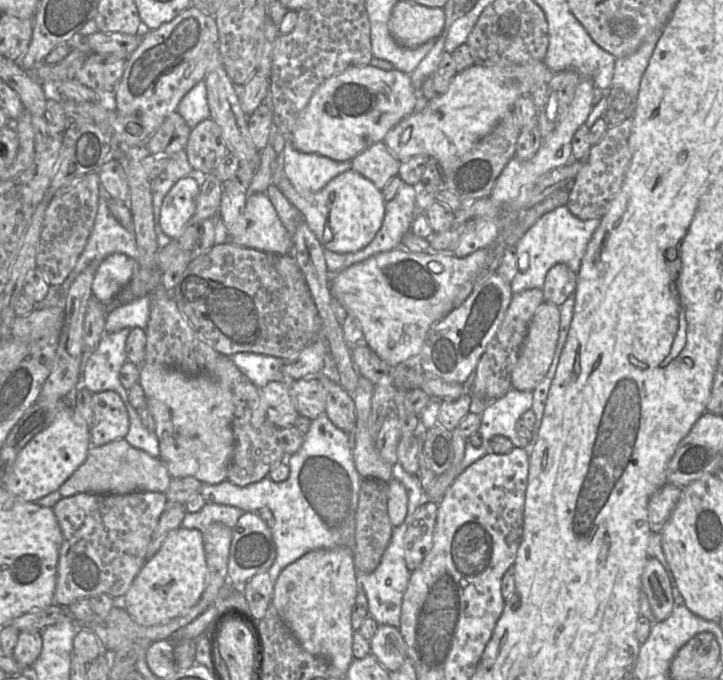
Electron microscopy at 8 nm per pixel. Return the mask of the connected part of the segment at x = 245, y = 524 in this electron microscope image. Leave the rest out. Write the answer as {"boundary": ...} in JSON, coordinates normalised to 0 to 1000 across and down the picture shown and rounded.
{"boundary":[[[339,753],[321,778],[315,859],[339,860],[351,846],[371,841],[380,821],[375,778],[354,753]]]}

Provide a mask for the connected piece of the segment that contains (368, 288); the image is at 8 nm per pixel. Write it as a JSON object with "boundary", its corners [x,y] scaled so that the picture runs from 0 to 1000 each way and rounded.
{"boundary":[[[687,351],[676,363],[640,379],[615,371],[573,372],[557,363],[524,372],[458,404],[456,431],[477,451],[480,463],[487,462],[499,474],[502,503],[530,531],[548,540],[553,534],[580,526],[591,491],[604,474],[631,453],[629,437],[638,421],[647,412],[656,412],[683,368],[686,356]]]}

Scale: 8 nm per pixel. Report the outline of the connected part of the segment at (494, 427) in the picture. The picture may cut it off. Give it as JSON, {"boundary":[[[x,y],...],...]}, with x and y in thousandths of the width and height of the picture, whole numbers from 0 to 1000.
{"boundary":[[[707,572],[692,587],[674,596],[667,609],[661,637],[665,641],[665,656],[656,657],[645,651],[643,669],[636,682],[636,694],[679,666],[678,649],[686,640],[701,643],[712,657],[733,659],[729,646],[716,641],[712,626],[722,609],[736,600],[737,575]]]}

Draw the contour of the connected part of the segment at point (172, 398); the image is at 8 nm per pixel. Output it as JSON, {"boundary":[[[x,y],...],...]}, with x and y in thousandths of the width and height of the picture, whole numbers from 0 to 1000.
{"boundary":[[[224,535],[195,537],[191,563],[198,571],[201,590],[213,615],[213,635],[220,649],[220,675],[231,687],[235,700],[264,700],[281,712],[303,712],[314,706],[314,693],[324,665],[324,593],[318,575],[308,574],[302,562],[286,551],[259,551]]]}

